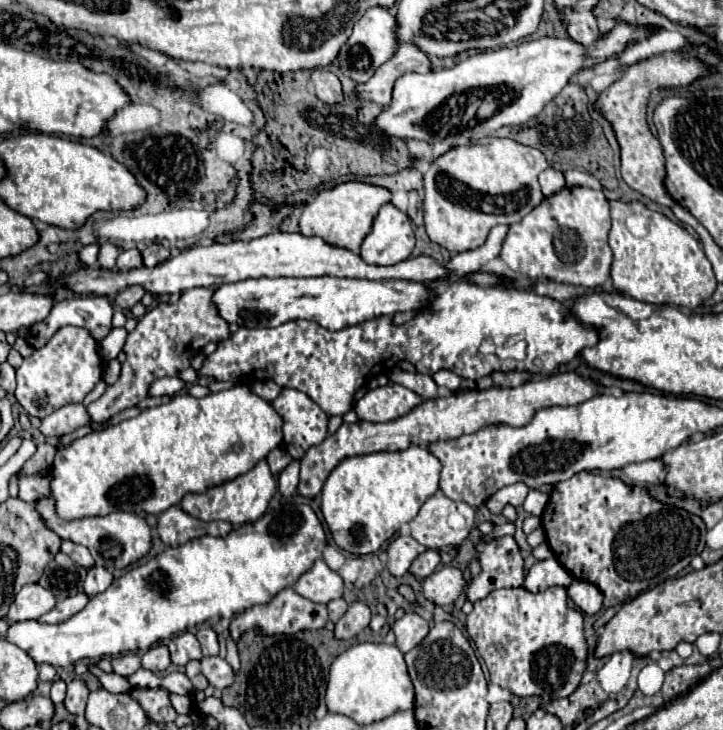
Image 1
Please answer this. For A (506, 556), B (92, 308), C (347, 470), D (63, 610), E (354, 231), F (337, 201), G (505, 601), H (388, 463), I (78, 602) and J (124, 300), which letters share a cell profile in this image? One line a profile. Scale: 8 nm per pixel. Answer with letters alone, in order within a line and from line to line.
A
B
C H
D I
E F
G
J

